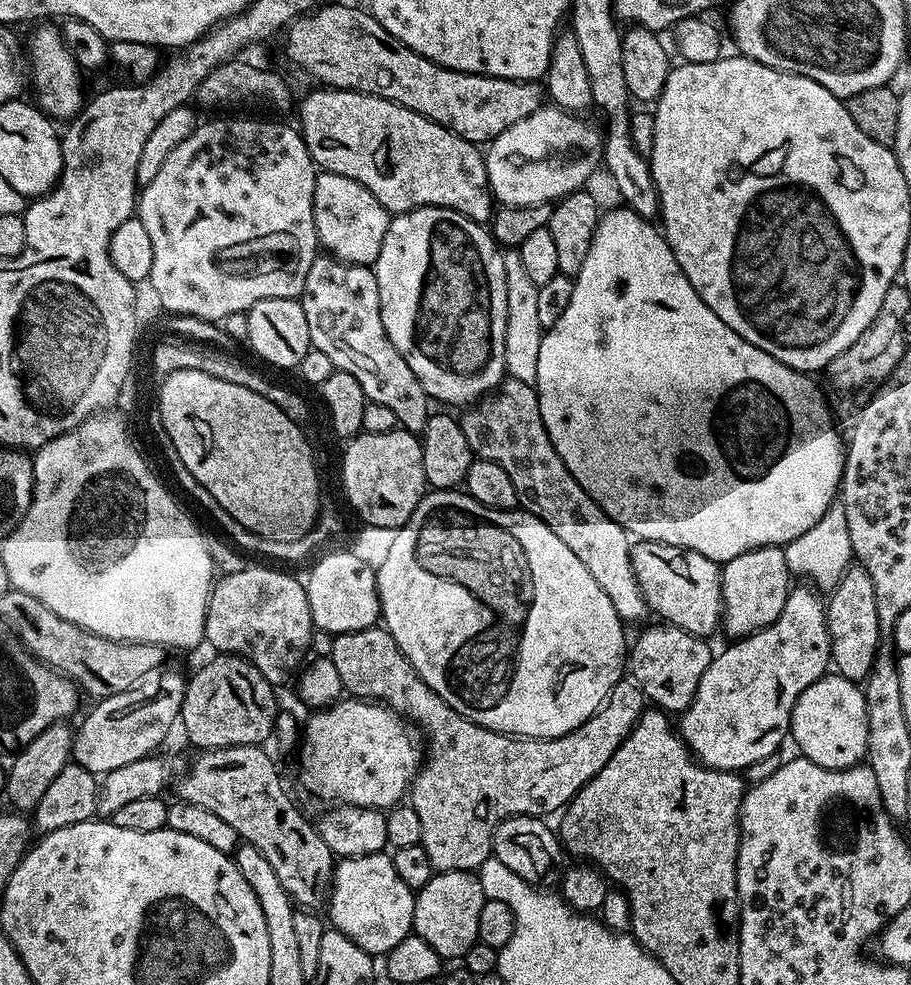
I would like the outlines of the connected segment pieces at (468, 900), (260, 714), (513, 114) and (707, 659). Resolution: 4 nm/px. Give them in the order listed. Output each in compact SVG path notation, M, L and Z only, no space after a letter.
M475 871L436 872L426 886L415 893L412 926L415 935L421 936L445 961L462 958L470 946L478 943L478 917L486 899L482 882Z
M227 654L213 655L213 660L208 660L193 676L187 677L184 686L184 697L180 707L179 723L184 724L184 732L192 744L197 744L197 749L211 750L213 748L233 748L234 746L246 746L254 744L263 745L264 739L271 737L278 715L276 709L277 689L250 662L246 662L242 656L230 656Z
M328 4L293 20L286 29L288 37L284 40L284 56L296 68L301 68L316 82L329 88L345 88L351 92L365 92L368 96L386 98L398 106L406 106L430 122L447 128L449 132L466 138L477 146L487 145L506 126L530 118L538 109L545 107L546 88L540 80L511 80L497 76L483 76L477 72L459 72L453 68L443 68L440 64L422 58L410 46L398 42L372 16L371 11L360 8L347 8L344 4Z
M656 622L653 628L646 629L633 644L631 641L630 655L626 660L631 679L635 680L655 707L669 714L682 714L691 706L698 682L702 682L702 674L712 661L714 648L708 643L703 636L695 636L675 628L673 624Z

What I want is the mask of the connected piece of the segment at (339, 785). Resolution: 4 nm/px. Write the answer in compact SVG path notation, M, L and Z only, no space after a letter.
M340 698L335 703L329 704L323 710L316 710L311 713L313 715L308 721L303 721L302 735L298 740L298 749L300 748L300 784L304 788L313 788L316 796L320 800L332 800L337 805L353 804L359 808L375 808L377 810L387 810L395 808L409 795L412 779L415 778L417 770L426 755L426 741L419 728L415 724L409 722L400 713L388 707L383 702L373 702L370 700L361 700L359 698Z

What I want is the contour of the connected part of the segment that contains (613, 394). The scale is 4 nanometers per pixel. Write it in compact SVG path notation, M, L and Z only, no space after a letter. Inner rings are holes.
M619 207L609 212L607 209L601 215L590 242L590 254L586 254L582 270L573 279L574 294L570 294L570 306L566 306L562 318L545 331L542 346L538 346L538 378L534 387L546 434L554 450L558 450L558 458L562 458L566 470L570 470L597 506L636 540L689 548L717 562L733 560L738 554L750 550L794 542L794 538L806 534L806 530L815 526L822 514L837 503L840 480L844 476L846 444L832 429L833 413L825 393L816 389L811 375L778 362L778 358L766 354L766 350L758 350L758 346L730 330L730 326L726 326L726 322L702 302L694 286L690 286L690 278L686 278L682 266L678 266L663 231L634 210Z

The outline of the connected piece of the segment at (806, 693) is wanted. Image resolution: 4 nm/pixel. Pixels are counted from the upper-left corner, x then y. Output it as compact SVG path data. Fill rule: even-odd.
M826 674L818 682L806 686L792 711L790 734L798 742L800 755L827 768L854 768L868 755L868 714L863 687L857 681L839 674Z

